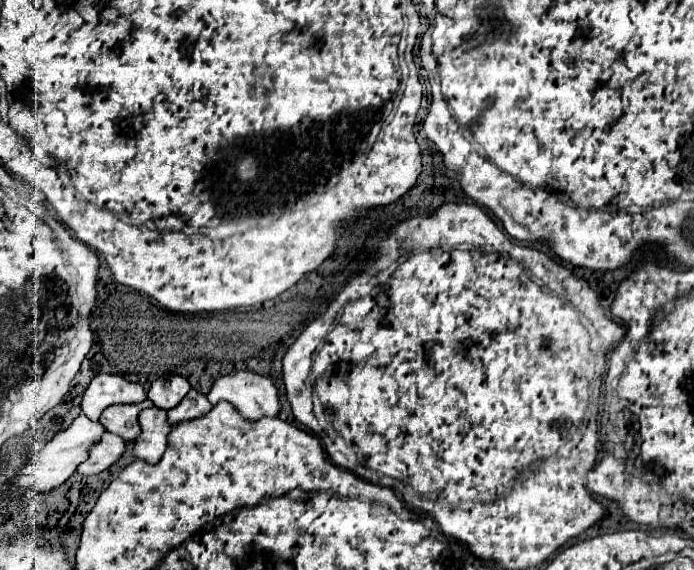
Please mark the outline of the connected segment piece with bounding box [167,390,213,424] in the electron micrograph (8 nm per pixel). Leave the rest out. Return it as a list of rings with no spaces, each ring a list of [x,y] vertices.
[[[191,390],[185,400],[181,400],[181,404],[177,404],[177,408],[171,408],[167,412],[169,416],[169,422],[171,424],[177,424],[177,422],[183,422],[183,420],[193,420],[193,418],[199,418],[203,416],[205,412],[209,412],[213,406],[209,404],[207,396],[197,392],[197,390]]]

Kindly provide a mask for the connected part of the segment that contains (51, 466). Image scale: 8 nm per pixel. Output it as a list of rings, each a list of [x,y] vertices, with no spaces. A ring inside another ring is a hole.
[[[81,412],[67,430],[59,432],[43,450],[39,450],[39,452],[33,454],[33,458],[25,464],[25,468],[15,478],[15,482],[19,486],[25,486],[25,488],[31,488],[31,490],[37,490],[37,492],[47,492],[53,486],[63,484],[77,470],[77,466],[85,458],[89,458],[89,450],[93,448],[93,444],[97,444],[97,440],[101,440],[103,434],[105,434],[105,428],[99,422],[91,422]]]

